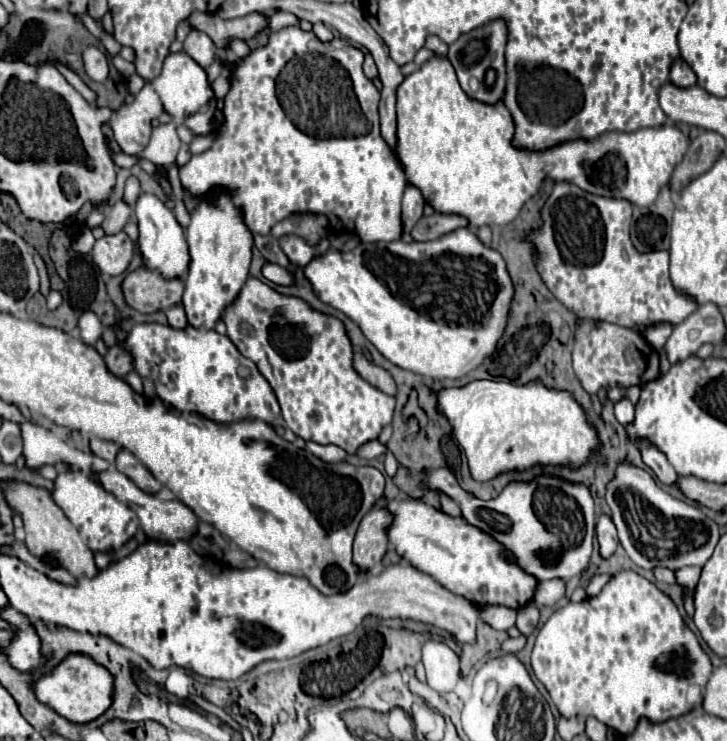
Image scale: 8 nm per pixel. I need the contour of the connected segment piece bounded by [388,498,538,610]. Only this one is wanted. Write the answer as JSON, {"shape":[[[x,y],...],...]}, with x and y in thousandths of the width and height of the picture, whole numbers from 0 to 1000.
{"shape":[[[553,672],[550,677],[534,677],[534,686],[542,694],[534,726],[545,737],[545,745],[619,799],[638,804],[655,821],[696,818],[715,823],[735,807],[740,783],[721,772],[710,758],[710,750],[674,721],[652,713],[638,699],[616,696],[580,675]]]}

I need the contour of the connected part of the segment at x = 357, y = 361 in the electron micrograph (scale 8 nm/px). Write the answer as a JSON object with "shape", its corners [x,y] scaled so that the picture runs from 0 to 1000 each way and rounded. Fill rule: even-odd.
{"shape":[[[490,472],[490,478],[487,478],[487,497],[490,497],[490,502],[492,502],[503,516],[509,516],[512,521],[517,521],[517,524],[525,526],[528,532],[545,534],[547,524],[545,524],[542,510],[534,507],[534,502],[531,502],[525,494],[514,491],[512,486],[503,486],[501,478],[495,478],[492,472]]]}

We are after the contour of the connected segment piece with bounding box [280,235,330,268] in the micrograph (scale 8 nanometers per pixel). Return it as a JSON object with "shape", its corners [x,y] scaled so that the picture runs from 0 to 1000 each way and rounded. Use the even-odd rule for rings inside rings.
{"shape":[[[393,317],[385,321],[385,335],[391,337],[391,343],[399,348],[402,356],[407,359],[421,359],[435,343],[443,343],[454,335],[451,324],[443,324],[443,329],[435,329],[435,332],[424,332],[415,321],[410,321],[407,317]]]}

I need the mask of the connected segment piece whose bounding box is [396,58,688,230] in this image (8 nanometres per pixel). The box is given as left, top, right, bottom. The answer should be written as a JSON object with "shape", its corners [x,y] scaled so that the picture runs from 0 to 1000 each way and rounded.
{"shape":[[[591,78],[572,97],[556,105],[545,119],[545,151],[547,151],[547,194],[545,205],[556,221],[558,240],[575,251],[586,273],[608,289],[635,289],[646,297],[646,308],[660,305],[696,305],[702,302],[724,270],[729,270],[748,240],[765,246],[784,246],[820,265],[861,267],[875,278],[894,278],[908,254],[922,246],[927,224],[941,213],[946,186],[927,167],[902,173],[880,173],[875,178],[831,178],[817,189],[779,189],[751,202],[726,202],[704,194],[707,162],[691,135],[669,140],[646,132],[630,113],[624,89],[616,78]]]}

